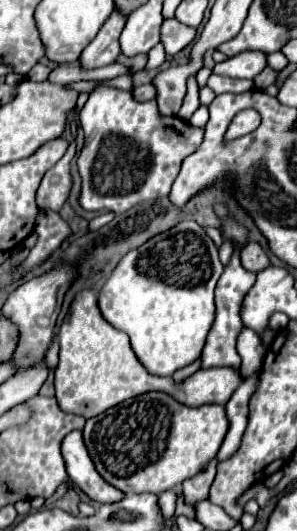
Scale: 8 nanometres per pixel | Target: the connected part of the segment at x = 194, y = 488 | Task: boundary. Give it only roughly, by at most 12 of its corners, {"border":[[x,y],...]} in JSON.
{"border":[[214,457],[198,475],[182,483],[190,507],[208,499],[216,475]]}

